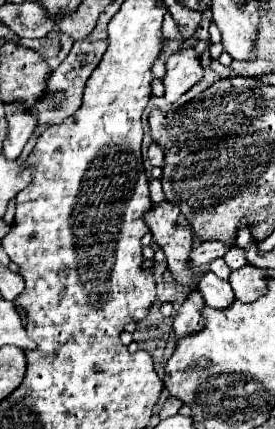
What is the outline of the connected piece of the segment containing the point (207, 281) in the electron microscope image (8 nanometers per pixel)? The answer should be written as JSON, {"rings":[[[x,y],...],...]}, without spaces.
{"rings":[[[207,271],[197,281],[197,291],[203,295],[205,303],[213,309],[225,309],[233,303],[233,289],[227,281],[219,279],[215,273]]]}

